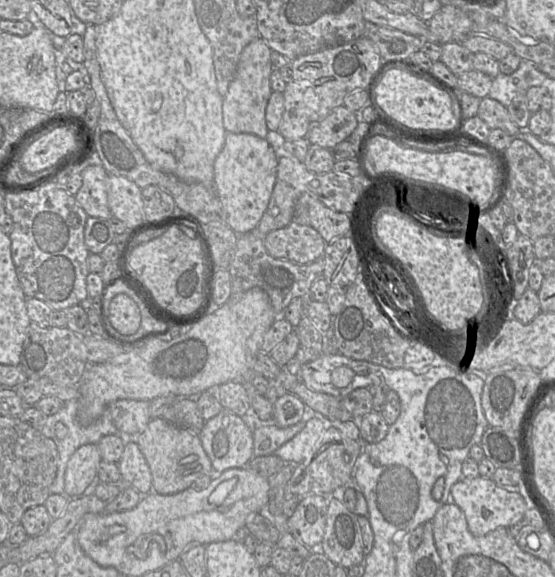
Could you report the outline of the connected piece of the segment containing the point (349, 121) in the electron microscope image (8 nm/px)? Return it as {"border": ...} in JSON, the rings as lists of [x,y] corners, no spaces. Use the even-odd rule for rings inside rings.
{"border":[[[344,105],[333,109],[323,120],[315,123],[307,135],[310,144],[332,149],[349,138],[358,125],[358,114]]]}

